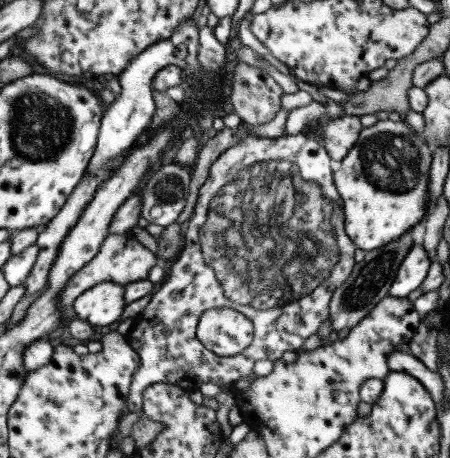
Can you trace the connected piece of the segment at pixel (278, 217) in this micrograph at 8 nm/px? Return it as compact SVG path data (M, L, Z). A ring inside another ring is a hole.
M300 132L294 136L282 136L277 138L264 138L256 135L247 135L234 146L225 150L216 161L213 162L209 169L209 174L204 184L199 189L197 202L190 216L189 226L184 235L184 248L176 258L167 264L167 272L164 279L152 294L152 300L146 306L144 312L135 320L136 326L131 331L127 340L129 346L140 356L140 367L133 375L130 385L130 392L126 398L126 408L129 412L138 412L142 407L142 394L148 386L156 385L164 382L165 384L186 385L188 381L192 384L201 386L206 382L212 382L216 385L235 384L237 381L246 376L253 374L254 364L259 360L269 360L277 362L286 350L298 350L306 339L317 333L322 323L329 318L329 304L332 301L332 294L338 286L342 286L346 282L346 278L350 276L352 268L356 262L354 261L354 250L357 246L352 242L349 236L344 234L344 212L340 195L334 186L332 173L332 159L326 152L322 142L317 140L305 132ZM229 308L244 314L250 318L254 324L253 342L245 347L232 352L224 352L223 354L214 354L211 350L207 350L203 343L197 338L197 327L206 310Z

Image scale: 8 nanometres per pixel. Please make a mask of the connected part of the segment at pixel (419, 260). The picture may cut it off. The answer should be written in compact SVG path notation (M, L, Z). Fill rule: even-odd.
M414 244L398 268L397 276L390 287L389 295L394 298L408 297L410 292L414 292L424 282L431 261L423 246Z

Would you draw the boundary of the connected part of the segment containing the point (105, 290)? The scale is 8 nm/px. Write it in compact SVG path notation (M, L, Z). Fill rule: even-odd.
M99 282L82 292L74 303L78 318L88 321L97 329L110 329L118 322L127 307L124 285L115 282Z

